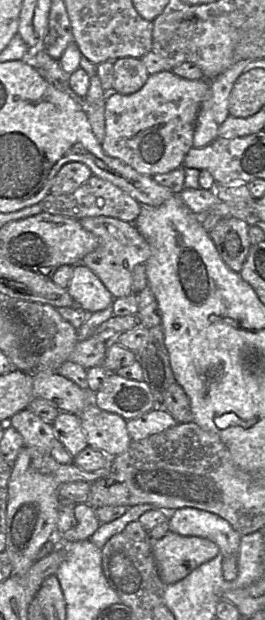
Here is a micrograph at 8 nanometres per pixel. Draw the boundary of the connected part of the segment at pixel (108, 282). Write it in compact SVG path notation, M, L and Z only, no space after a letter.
M106 216L85 217L79 222L99 241L98 247L87 254L80 263L96 274L114 299L133 294L133 269L138 264L145 264L150 258L150 245L133 223Z

